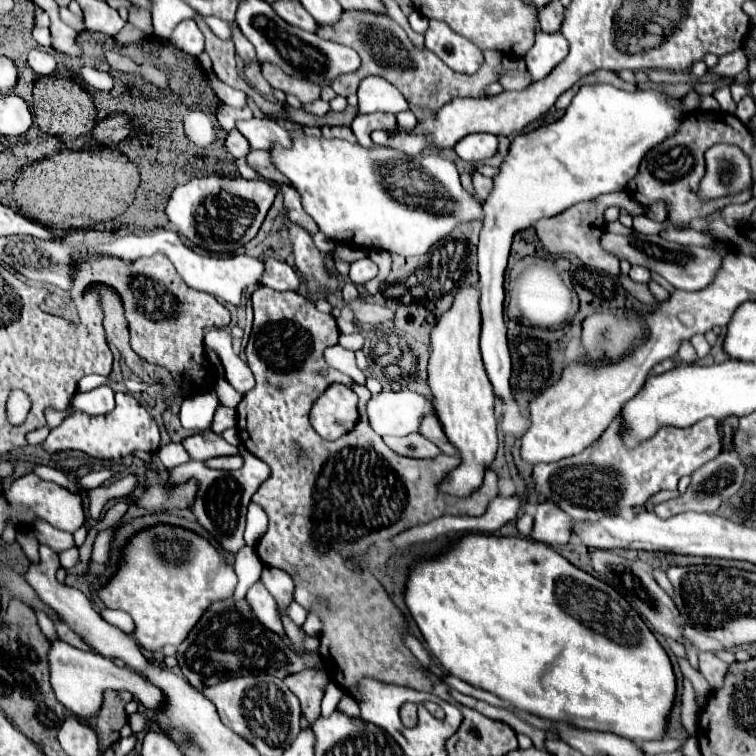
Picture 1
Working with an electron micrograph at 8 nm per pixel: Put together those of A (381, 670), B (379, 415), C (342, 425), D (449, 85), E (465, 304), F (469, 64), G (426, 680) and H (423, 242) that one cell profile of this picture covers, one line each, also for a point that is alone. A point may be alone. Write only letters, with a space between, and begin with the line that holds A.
A G
B
C
D
E
F
H

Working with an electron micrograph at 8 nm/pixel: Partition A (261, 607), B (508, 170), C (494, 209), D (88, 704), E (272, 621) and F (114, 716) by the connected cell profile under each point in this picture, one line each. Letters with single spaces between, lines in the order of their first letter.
A E
B C
D
F

